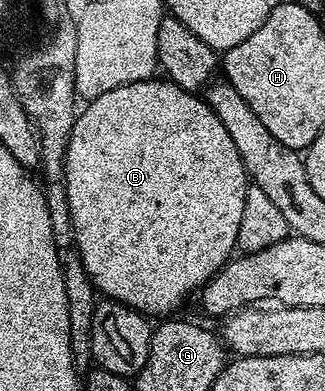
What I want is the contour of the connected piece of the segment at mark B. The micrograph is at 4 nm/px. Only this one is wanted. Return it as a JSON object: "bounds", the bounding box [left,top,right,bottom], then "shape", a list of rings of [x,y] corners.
{"bounds":[65,78,251,318],"shape":[[[150,78],[118,86],[105,94],[88,101],[78,111],[77,121],[73,124],[71,138],[65,155],[65,181],[67,182],[67,206],[71,206],[71,222],[75,226],[75,242],[83,258],[83,266],[89,275],[89,281],[102,297],[118,300],[131,306],[146,318],[165,318],[173,312],[189,295],[200,293],[206,282],[211,279],[224,264],[228,264],[237,248],[239,224],[243,219],[243,202],[251,181],[227,126],[219,122],[215,110],[211,110],[208,99],[197,92],[181,89],[168,78]]]}

